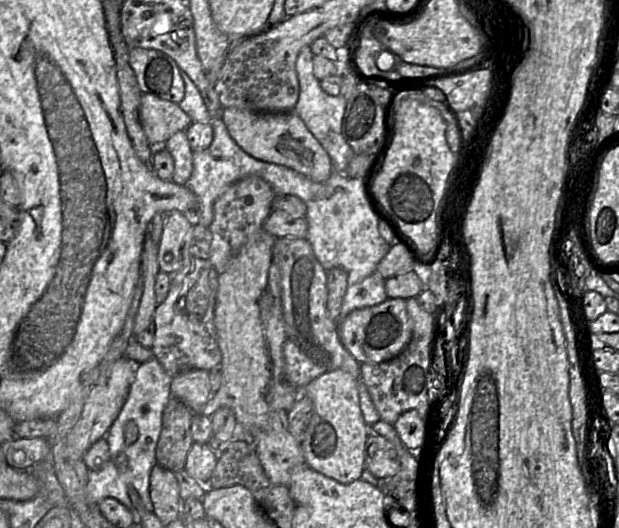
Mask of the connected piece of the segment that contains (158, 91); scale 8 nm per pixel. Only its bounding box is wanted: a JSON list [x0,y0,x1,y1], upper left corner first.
[129,48,185,104]

